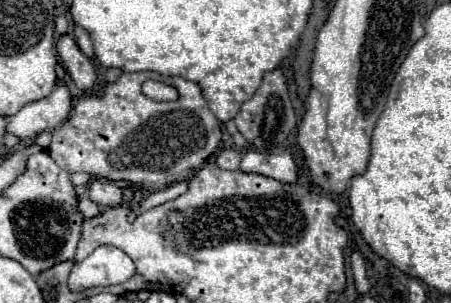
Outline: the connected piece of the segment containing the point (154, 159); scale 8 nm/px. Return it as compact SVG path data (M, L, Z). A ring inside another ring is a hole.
M124 72L118 82L106 86L102 96L84 96L74 104L70 118L52 132L48 154L70 174L92 172L106 180L126 180L154 192L202 168L216 152L220 138L220 124L210 112L196 82L160 76L156 72ZM146 80L174 86L180 98L156 102L144 96L142 84Z

